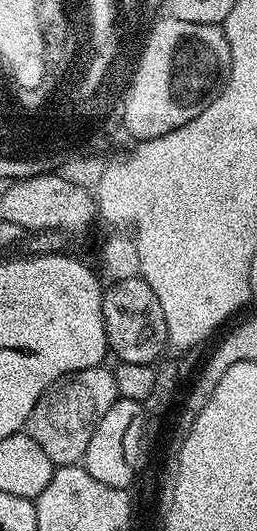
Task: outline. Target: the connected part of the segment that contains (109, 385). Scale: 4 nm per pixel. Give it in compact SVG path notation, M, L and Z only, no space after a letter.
M107 366L63 375L57 383L46 389L46 393L42 393L34 405L28 418L26 434L42 445L46 457L50 457L56 467L79 464L86 453L86 445L90 445L90 437L94 437L94 429L98 429L98 421L106 417L106 409L110 409L117 398L116 382Z

